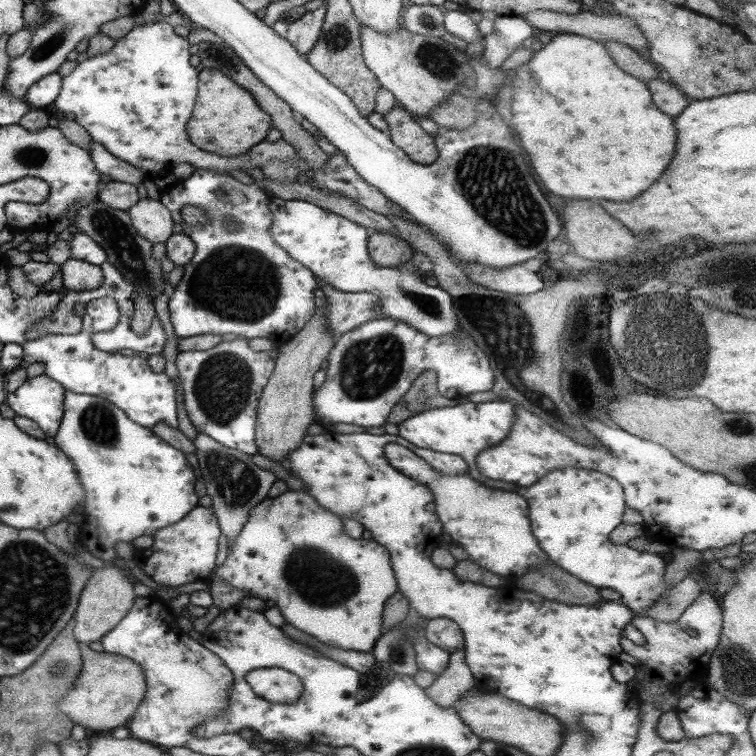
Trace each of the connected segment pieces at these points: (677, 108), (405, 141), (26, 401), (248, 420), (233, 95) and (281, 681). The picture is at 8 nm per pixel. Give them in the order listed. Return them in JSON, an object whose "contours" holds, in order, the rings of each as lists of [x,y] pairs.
{"contours":[[[[659,79],[646,82],[653,104],[665,114],[675,118],[689,103],[689,98],[674,85]]],[[[397,104],[382,115],[391,142],[417,164],[431,164],[437,156],[432,136],[416,123],[416,118]]],[[[47,375],[28,378],[13,392],[7,394],[5,403],[15,415],[24,416],[44,432],[53,436],[62,417],[64,388]]],[[[245,338],[221,341],[207,350],[178,352],[174,364],[183,390],[184,407],[194,428],[224,447],[249,456],[258,454],[254,441],[256,410],[277,355],[275,349],[253,352]]],[[[202,68],[200,74],[207,76],[207,80],[201,80],[197,84],[195,108],[185,126],[191,144],[195,144],[199,150],[217,156],[235,158],[244,155],[256,142],[265,138],[271,127],[270,116],[262,111],[249,92],[239,88],[222,72],[212,68]]],[[[280,668],[251,670],[245,675],[245,682],[256,696],[277,704],[291,704],[303,692],[299,678]]]]}

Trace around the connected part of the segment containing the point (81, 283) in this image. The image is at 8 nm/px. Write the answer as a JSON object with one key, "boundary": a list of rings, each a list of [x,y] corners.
{"boundary":[[[68,258],[60,267],[61,291],[95,290],[103,283],[102,269],[88,262]]]}

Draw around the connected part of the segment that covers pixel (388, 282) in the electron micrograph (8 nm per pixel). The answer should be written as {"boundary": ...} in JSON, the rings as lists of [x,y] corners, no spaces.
{"boundary":[[[268,196],[268,208],[273,240],[316,278],[339,292],[368,292],[378,296],[385,316],[403,322],[425,336],[443,338],[457,333],[459,325],[450,294],[437,286],[425,285],[424,275],[418,270],[401,273],[395,266],[385,268],[373,263],[367,253],[370,233],[367,228],[306,201],[283,201]]]}

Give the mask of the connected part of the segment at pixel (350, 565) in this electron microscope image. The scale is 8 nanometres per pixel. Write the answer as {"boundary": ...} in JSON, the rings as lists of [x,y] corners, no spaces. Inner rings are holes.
{"boundary":[[[289,489],[254,506],[241,532],[227,543],[227,551],[226,559],[215,569],[215,576],[241,589],[244,596],[273,600],[285,622],[293,628],[332,647],[368,653],[382,635],[380,622],[385,601],[397,591],[388,552],[371,538],[348,537],[343,532],[342,519],[321,508],[303,490]]]}

